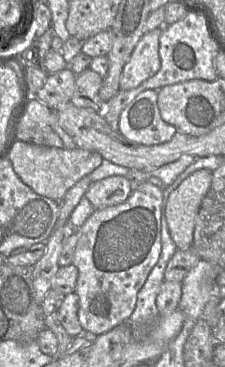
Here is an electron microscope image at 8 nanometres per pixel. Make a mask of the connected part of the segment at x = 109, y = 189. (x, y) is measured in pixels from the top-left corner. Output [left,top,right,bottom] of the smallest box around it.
[85,176,132,209]

